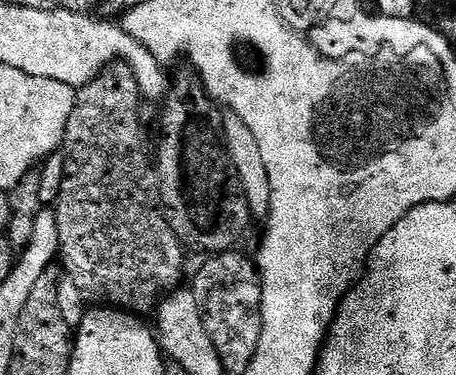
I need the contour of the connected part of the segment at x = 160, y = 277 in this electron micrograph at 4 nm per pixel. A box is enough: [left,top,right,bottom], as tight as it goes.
[53,64,185,316]

